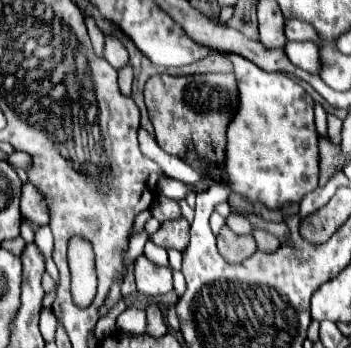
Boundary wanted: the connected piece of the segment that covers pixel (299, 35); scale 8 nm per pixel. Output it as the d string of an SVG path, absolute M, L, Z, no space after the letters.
M287 19L285 21L285 37L287 41L311 41L319 49L323 47L323 41L315 29L311 29L309 23L297 21L297 19Z

